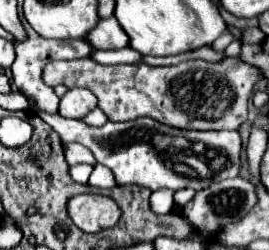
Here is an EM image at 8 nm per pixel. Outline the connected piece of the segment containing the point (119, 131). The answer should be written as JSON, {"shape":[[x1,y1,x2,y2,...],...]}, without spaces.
{"shape":[[43,114,39,116,59,134,63,144,81,142,87,146,95,160,107,166,117,184,137,184,149,190,159,188,193,188,203,190,213,182,225,178,237,178,241,172,241,136,237,130,179,130,167,124,161,124,153,118,137,118,129,122,107,122,101,128,91,128,81,120,67,120,59,114]]}

